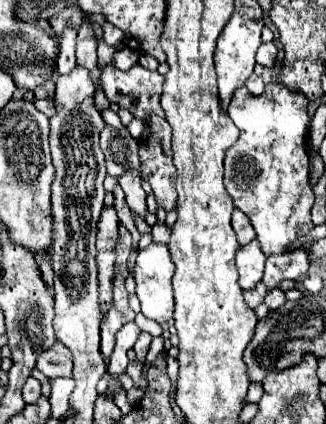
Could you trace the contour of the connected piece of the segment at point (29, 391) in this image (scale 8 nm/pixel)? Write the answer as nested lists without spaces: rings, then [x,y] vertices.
[[[29,378],[23,386],[23,400],[27,404],[37,404],[39,398],[41,398],[41,382],[35,378]]]

